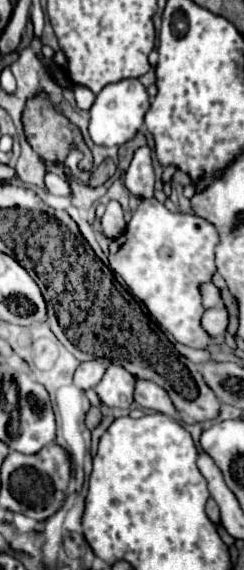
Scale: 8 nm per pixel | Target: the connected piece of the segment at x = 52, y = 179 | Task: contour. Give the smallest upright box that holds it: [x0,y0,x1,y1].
[45,171,71,197]

